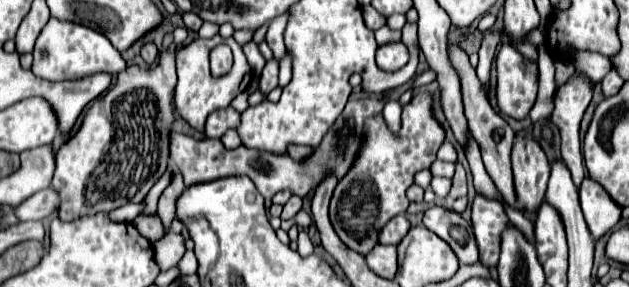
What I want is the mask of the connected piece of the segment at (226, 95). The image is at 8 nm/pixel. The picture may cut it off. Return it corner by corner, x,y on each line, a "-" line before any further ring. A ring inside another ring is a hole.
215,35
213,39
195,39
193,43
189,43
187,47
177,51
177,87
175,87
175,95
173,95
173,105
177,109
177,115
183,121
187,121
193,129
203,133
207,117
213,111
225,109
239,93
243,93
249,87
251,79
253,79
251,67
243,55
243,49
235,43
233,37
223,39
221,35
-
219,43
227,43
231,47
235,63
233,63
233,69
229,75
217,79
209,73
209,51

